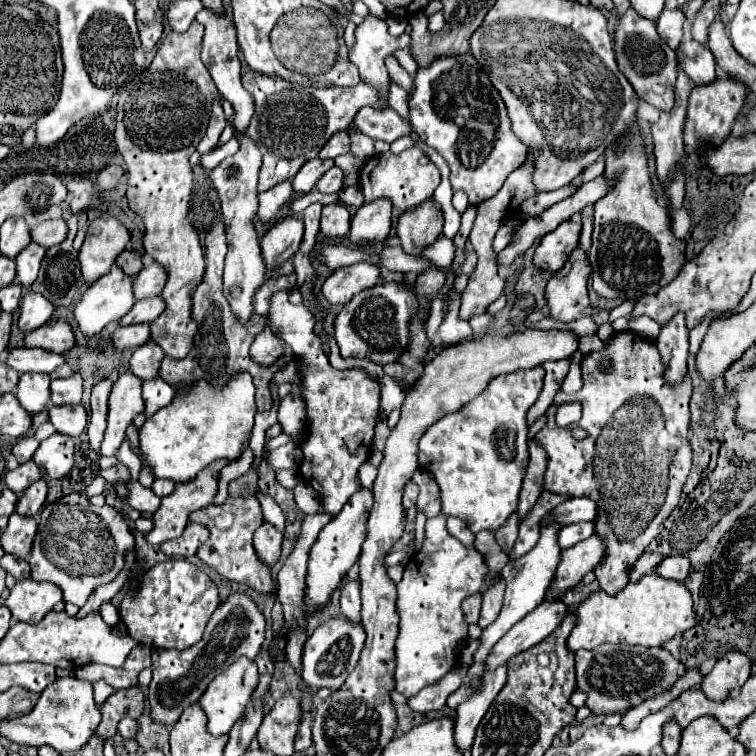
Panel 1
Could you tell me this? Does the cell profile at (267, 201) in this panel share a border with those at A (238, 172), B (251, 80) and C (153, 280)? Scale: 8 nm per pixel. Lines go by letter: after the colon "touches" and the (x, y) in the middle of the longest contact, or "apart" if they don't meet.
A: touches (257, 205)
B: touches (275, 185)
C: apart

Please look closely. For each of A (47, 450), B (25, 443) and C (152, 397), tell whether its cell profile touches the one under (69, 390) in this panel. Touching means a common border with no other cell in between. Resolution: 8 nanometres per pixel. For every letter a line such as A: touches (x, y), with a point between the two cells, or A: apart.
A: apart
B: apart
C: apart

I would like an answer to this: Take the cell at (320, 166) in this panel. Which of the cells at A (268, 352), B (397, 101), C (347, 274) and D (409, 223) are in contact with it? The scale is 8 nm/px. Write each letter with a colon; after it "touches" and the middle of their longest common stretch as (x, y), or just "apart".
A: apart
B: apart
C: apart
D: apart

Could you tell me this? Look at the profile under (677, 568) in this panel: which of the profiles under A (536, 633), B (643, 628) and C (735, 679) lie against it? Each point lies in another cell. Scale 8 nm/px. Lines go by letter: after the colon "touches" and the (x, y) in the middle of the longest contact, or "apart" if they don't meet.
A: apart
B: touches (668, 578)
C: apart

